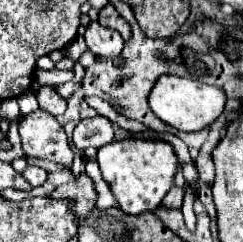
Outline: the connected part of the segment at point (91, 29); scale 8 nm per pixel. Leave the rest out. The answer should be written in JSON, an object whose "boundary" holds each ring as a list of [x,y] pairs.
{"boundary":[[[91,21],[87,31],[85,31],[85,41],[87,41],[87,47],[93,55],[97,57],[117,57],[119,51],[123,51],[123,37],[119,33],[115,33],[115,29],[107,29],[107,27],[101,27],[97,21]]]}

